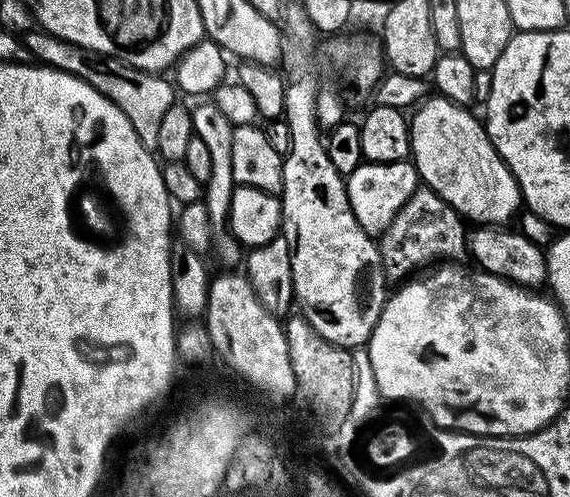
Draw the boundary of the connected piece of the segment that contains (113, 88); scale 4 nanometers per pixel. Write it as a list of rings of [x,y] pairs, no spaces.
[[[42,30],[28,32],[22,37],[22,41],[40,65],[56,68],[59,72],[67,72],[70,76],[80,76],[85,83],[96,88],[102,96],[109,98],[109,102],[113,102],[117,110],[121,110],[121,114],[129,118],[129,126],[133,126],[133,131],[137,134],[137,138],[141,138],[143,145],[146,148],[155,149],[161,122],[165,119],[169,106],[177,100],[176,89],[166,75],[134,68],[125,62],[114,60],[112,56],[91,52],[73,42],[65,42],[61,38],[50,36]]]

